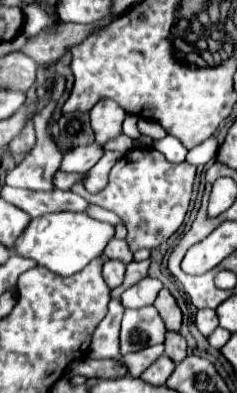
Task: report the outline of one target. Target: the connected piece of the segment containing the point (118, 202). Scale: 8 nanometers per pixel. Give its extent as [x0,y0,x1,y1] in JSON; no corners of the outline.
[71,148,197,251]

